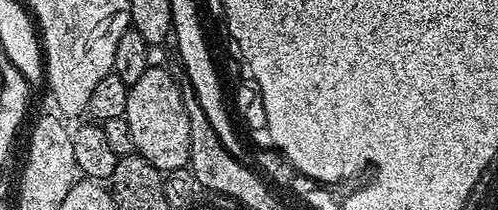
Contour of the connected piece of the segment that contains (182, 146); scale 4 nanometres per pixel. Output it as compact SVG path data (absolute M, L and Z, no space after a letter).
M151 66L144 70L144 74L140 74L136 83L129 85L129 90L125 118L128 130L132 130L135 153L152 162L152 166L156 166L163 174L187 167L190 163L188 110L184 110L179 81L174 80L168 69Z

